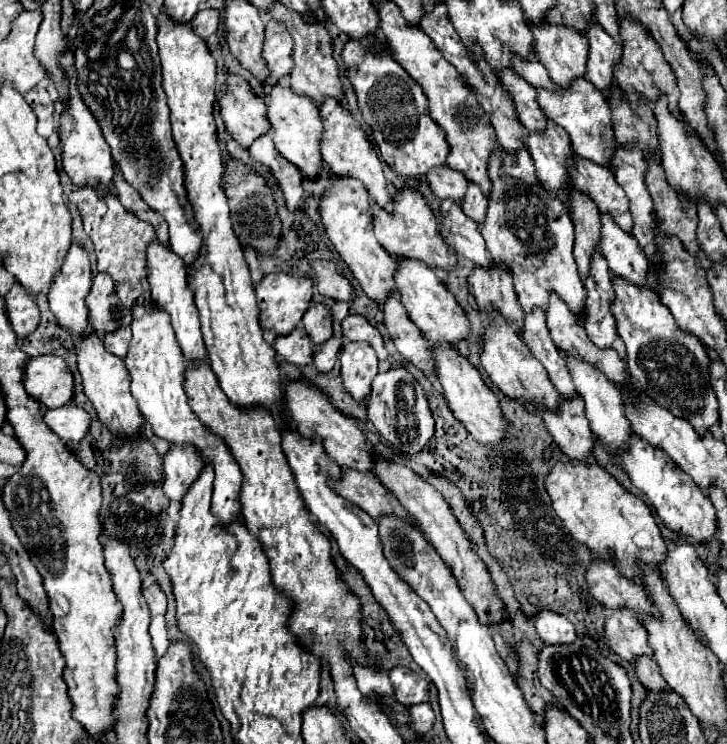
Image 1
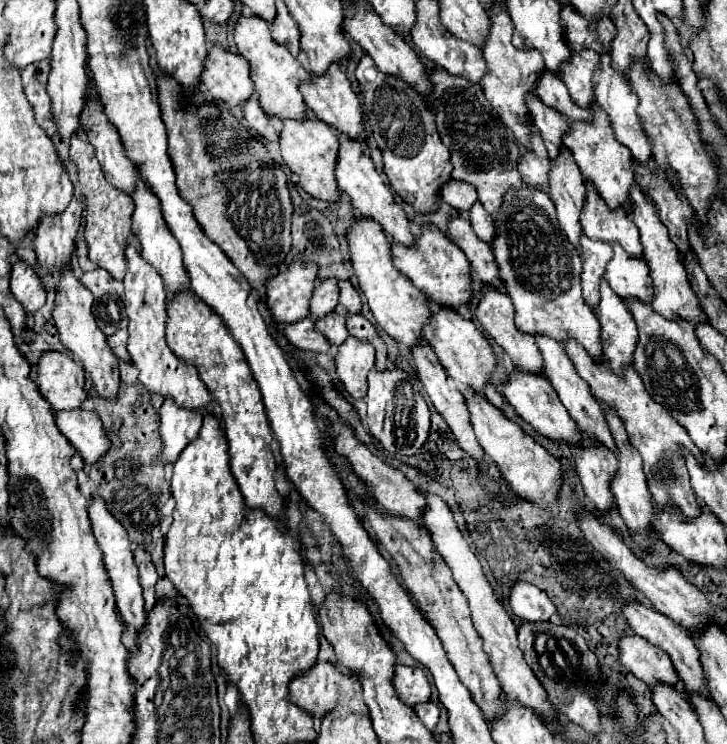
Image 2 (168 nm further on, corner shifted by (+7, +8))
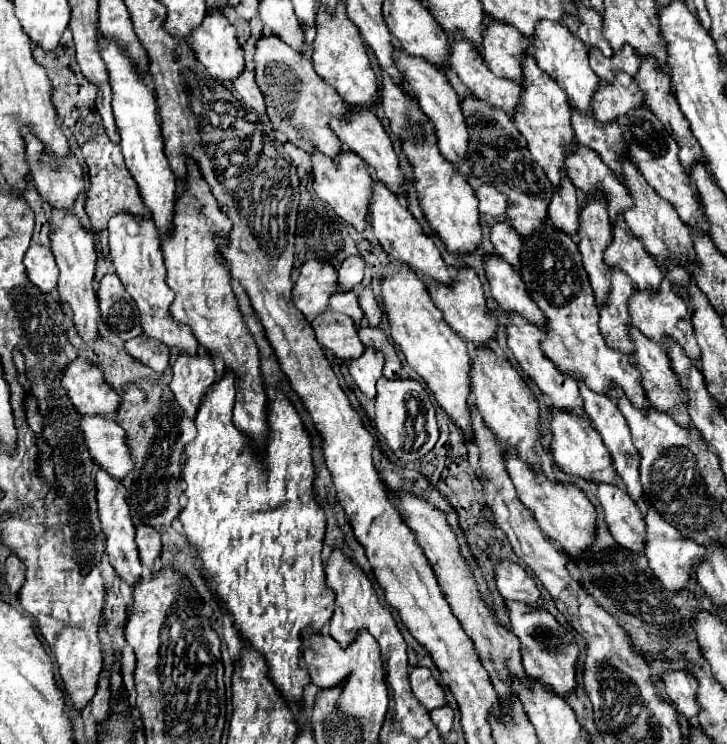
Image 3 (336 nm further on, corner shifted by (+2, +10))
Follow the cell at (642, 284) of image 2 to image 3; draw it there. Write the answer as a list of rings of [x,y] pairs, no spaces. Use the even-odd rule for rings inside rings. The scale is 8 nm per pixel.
[[[661,289],[657,293],[643,293],[635,291],[629,299],[629,313],[633,319],[633,325],[645,335],[651,337],[655,343],[663,343],[665,339],[673,339],[681,345],[687,357],[691,357],[691,363],[699,369],[699,345],[695,345],[695,329],[691,329],[691,313],[687,311],[685,303],[679,301],[679,297],[671,289]]]

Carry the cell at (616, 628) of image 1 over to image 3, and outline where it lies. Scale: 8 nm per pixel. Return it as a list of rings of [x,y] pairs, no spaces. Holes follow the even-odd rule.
[[[667,671],[661,679],[663,679],[665,693],[673,701],[677,711],[687,719],[697,717],[701,705],[697,703],[697,681],[695,681],[695,677],[685,673],[685,671],[677,671],[677,673]]]

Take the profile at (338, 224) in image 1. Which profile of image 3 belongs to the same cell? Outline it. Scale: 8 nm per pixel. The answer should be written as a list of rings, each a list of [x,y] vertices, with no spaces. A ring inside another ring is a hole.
[[[393,263],[389,269],[389,277],[383,281],[383,301],[387,319],[391,325],[393,341],[401,347],[411,369],[427,383],[439,407],[447,413],[447,417],[465,433],[465,441],[471,443],[471,355],[469,347],[463,339],[455,335],[455,331],[443,319],[443,313],[435,307],[429,297],[427,283],[417,277],[409,267]]]

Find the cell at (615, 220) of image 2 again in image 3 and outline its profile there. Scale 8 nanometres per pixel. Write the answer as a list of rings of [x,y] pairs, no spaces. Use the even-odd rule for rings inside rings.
[[[619,219],[613,229],[613,241],[605,251],[605,263],[609,269],[623,269],[641,291],[661,289],[663,271],[655,265],[655,259],[643,249],[643,243],[631,233],[623,219]]]

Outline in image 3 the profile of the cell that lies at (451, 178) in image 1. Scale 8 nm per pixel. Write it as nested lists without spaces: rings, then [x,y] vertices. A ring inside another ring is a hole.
[[[481,185],[477,189],[477,199],[479,199],[479,209],[485,215],[501,217],[507,213],[507,195],[503,195],[491,185]]]

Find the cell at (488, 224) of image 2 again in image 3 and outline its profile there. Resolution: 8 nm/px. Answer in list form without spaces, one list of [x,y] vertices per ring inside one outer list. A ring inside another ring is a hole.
[[[497,223],[491,227],[491,241],[499,257],[503,257],[515,269],[523,269],[523,259],[521,259],[523,237],[515,229],[511,229],[505,223]]]

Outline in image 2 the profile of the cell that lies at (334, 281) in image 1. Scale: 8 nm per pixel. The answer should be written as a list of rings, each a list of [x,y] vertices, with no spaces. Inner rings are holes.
[[[338,281],[340,287],[340,305],[348,311],[348,313],[360,313],[360,295],[354,289],[354,285],[350,281]]]

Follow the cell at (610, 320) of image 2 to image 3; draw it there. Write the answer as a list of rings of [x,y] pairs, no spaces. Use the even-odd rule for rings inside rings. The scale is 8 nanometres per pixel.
[[[631,327],[629,329],[629,335],[633,339],[633,345],[635,345],[635,351],[633,351],[633,359],[635,359],[635,367],[641,371],[643,375],[643,387],[647,391],[647,397],[649,397],[649,403],[657,409],[657,411],[665,411],[669,413],[671,417],[675,417],[675,421],[679,421],[679,425],[687,427],[687,429],[693,429],[693,421],[689,417],[689,411],[687,411],[687,393],[683,391],[683,387],[679,385],[679,375],[671,369],[671,361],[667,359],[667,351],[663,345],[655,343],[655,341],[649,341],[647,337],[643,337],[643,333],[639,333],[639,329]]]

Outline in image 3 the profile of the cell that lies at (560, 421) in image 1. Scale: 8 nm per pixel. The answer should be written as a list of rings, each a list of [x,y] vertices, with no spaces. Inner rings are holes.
[[[605,483],[597,485],[597,499],[603,507],[605,521],[617,545],[633,553],[643,553],[643,537],[645,537],[643,515],[637,503],[627,495],[625,487]]]

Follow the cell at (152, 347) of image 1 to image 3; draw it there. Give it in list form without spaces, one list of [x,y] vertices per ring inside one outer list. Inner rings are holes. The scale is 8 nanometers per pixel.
[[[119,211],[109,219],[109,257],[115,265],[121,283],[137,303],[137,309],[141,313],[143,333],[151,339],[159,339],[167,343],[171,349],[177,347],[179,351],[185,349],[191,355],[195,355],[199,347],[195,335],[187,329],[187,325],[175,325],[175,319],[171,317],[169,311],[175,295],[165,283],[165,263],[159,243],[161,243],[159,233],[155,233],[155,223],[151,219],[127,211]]]

